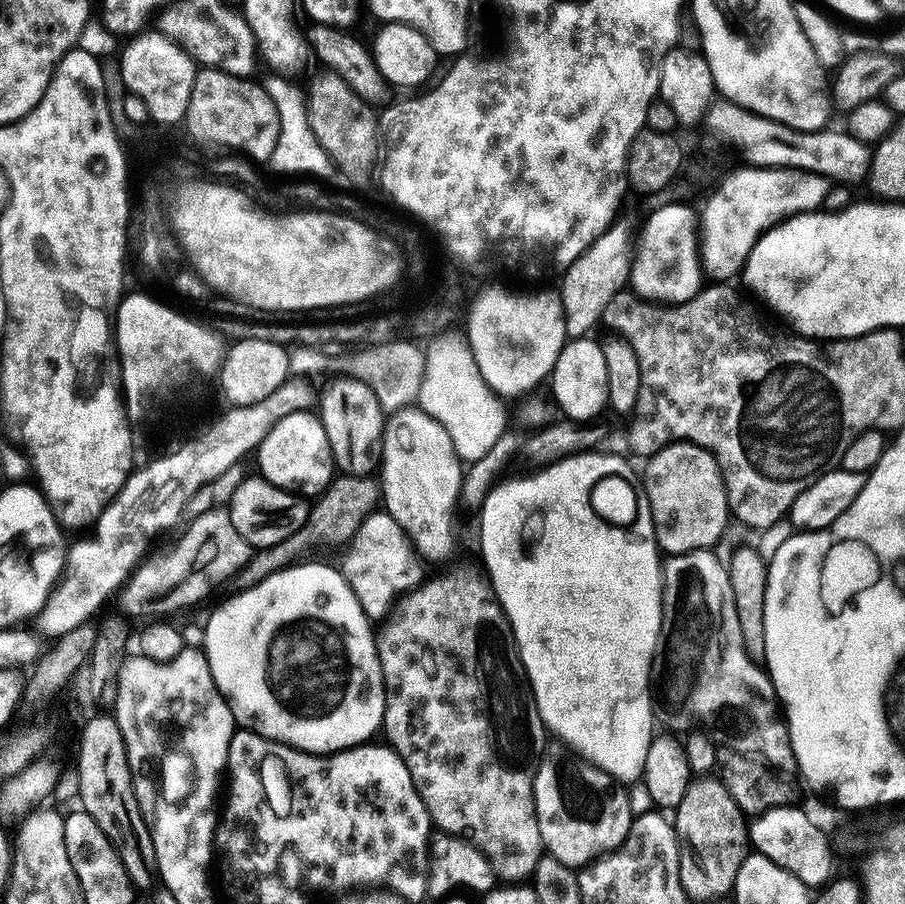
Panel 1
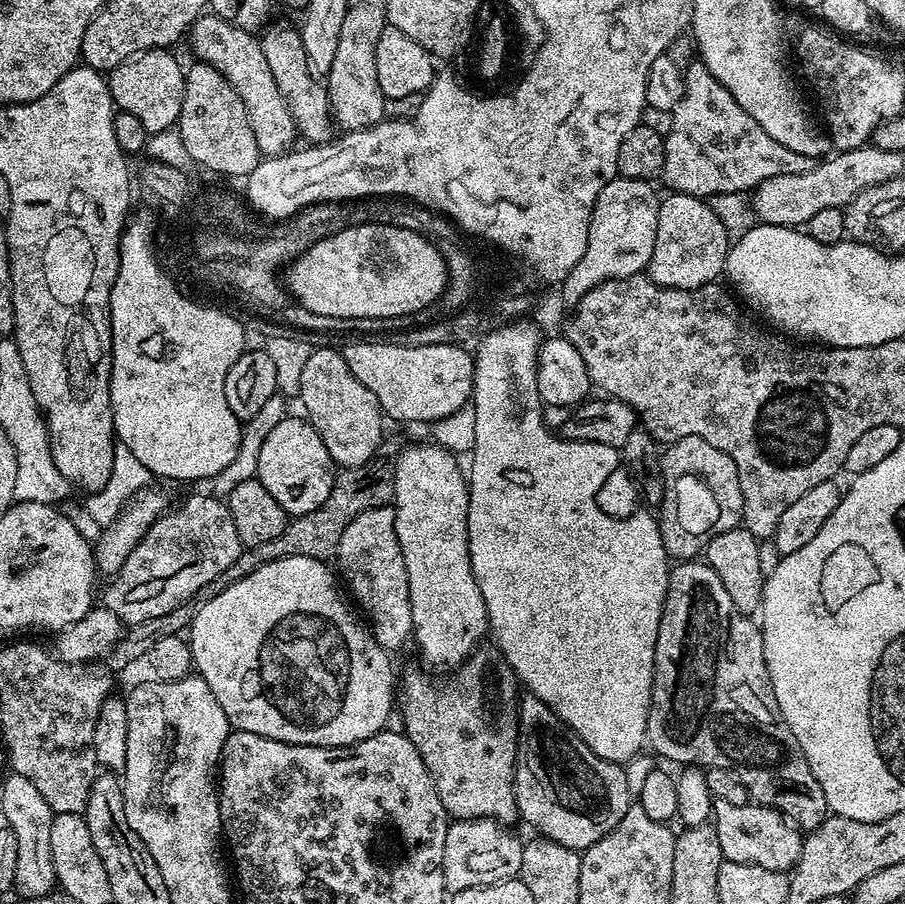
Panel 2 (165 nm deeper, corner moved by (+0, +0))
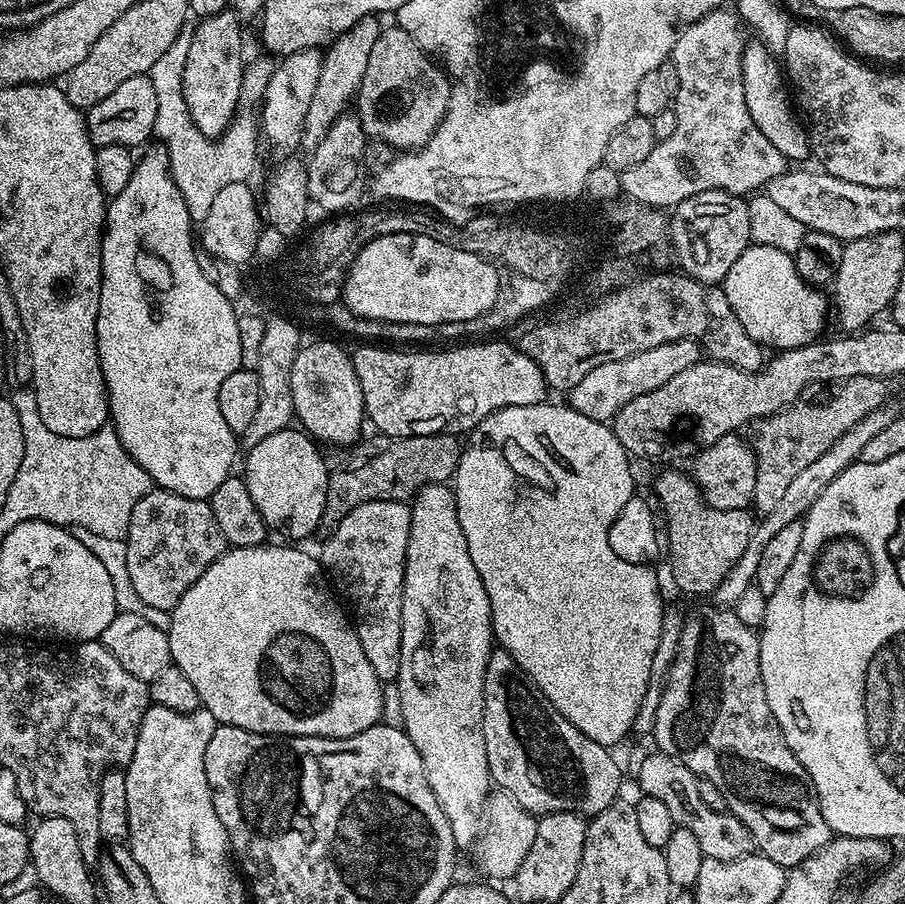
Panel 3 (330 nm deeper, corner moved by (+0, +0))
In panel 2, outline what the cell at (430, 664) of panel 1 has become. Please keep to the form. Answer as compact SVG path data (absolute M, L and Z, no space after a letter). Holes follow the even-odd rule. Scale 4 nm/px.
M506 662L501 663L500 676L480 676L480 668L476 664L467 665L468 672L459 673L460 681L457 684L448 684L443 688L440 684L428 684L428 680L420 672L408 672L404 676L405 688L399 689L398 696L404 701L399 701L398 712L404 715L404 725L402 731L408 737L409 742L418 750L422 762L426 766L429 776L432 777L432 784L436 788L438 798L442 806L448 811L452 820L497 820L505 826L512 826L517 823L518 811L516 809L516 751L520 748L520 706L518 703L518 681L516 671Z

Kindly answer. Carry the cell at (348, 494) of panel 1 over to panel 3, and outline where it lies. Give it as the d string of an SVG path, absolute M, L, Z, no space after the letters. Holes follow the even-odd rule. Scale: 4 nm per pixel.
M453 433L422 434L421 436L382 436L361 439L341 468L328 473L326 506L320 509L319 527L325 533L332 532L354 510L354 506L366 506L366 502L379 500L411 501L427 484L451 481L458 470L462 444Z

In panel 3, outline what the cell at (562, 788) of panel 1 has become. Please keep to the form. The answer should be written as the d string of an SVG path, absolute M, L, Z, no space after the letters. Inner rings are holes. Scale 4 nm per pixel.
M497 647L488 656L484 679L484 717L482 734L486 738L486 762L491 783L499 791L508 792L522 806L537 817L551 812L577 812L585 818L596 816L616 803L620 792L620 768L603 744L594 742L571 724L538 690L534 681L514 662L505 648Z

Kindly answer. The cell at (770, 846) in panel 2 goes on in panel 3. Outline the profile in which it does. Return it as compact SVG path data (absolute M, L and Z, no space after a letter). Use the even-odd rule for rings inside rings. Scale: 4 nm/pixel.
M663 754L655 755L647 755L640 767L639 791L650 798L658 798L658 802L663 802L666 810L670 810L673 821L679 827L690 830L694 838L698 838L698 846L702 846L705 856L719 860L733 860L753 855L754 845L748 827L738 817L733 816L731 811L710 810L710 806L702 802L702 794L698 794L698 777L690 769L679 764L674 758Z

